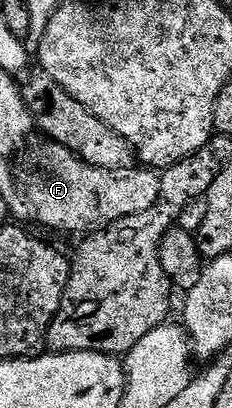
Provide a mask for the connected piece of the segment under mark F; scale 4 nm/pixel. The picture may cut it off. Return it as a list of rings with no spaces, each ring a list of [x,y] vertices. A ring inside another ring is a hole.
[[[41,139],[38,145],[32,145],[20,154],[19,185],[32,216],[37,216],[47,228],[57,233],[96,233],[119,219],[127,219],[127,215],[139,215],[139,211],[155,207],[161,198],[161,173],[158,170],[134,167],[127,171],[103,171],[91,167],[54,141]]]

